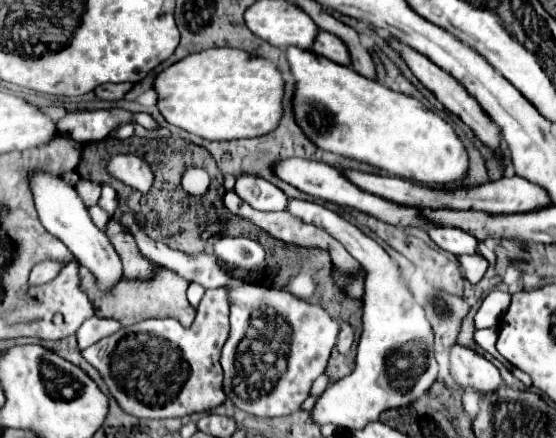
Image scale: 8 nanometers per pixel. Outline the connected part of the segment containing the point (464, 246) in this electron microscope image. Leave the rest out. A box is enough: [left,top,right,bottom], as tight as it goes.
[426,228,478,254]

